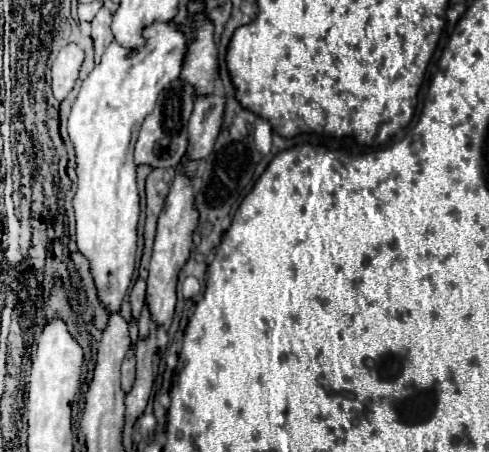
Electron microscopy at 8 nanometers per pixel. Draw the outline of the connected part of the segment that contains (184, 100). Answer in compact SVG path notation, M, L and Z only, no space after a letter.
M175 80L157 98L155 110L145 118L137 144L135 144L135 164L149 164L151 168L169 168L187 152L187 122L191 118L195 104L195 88L183 80Z

